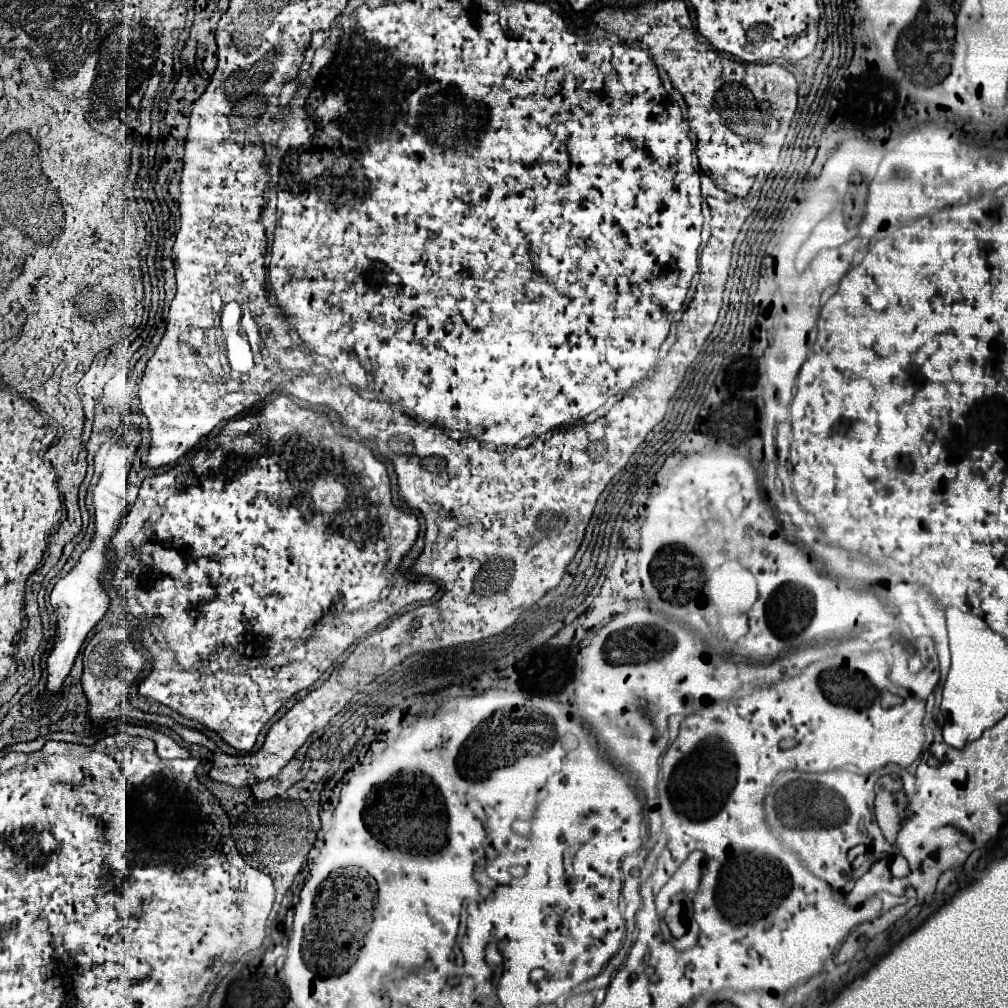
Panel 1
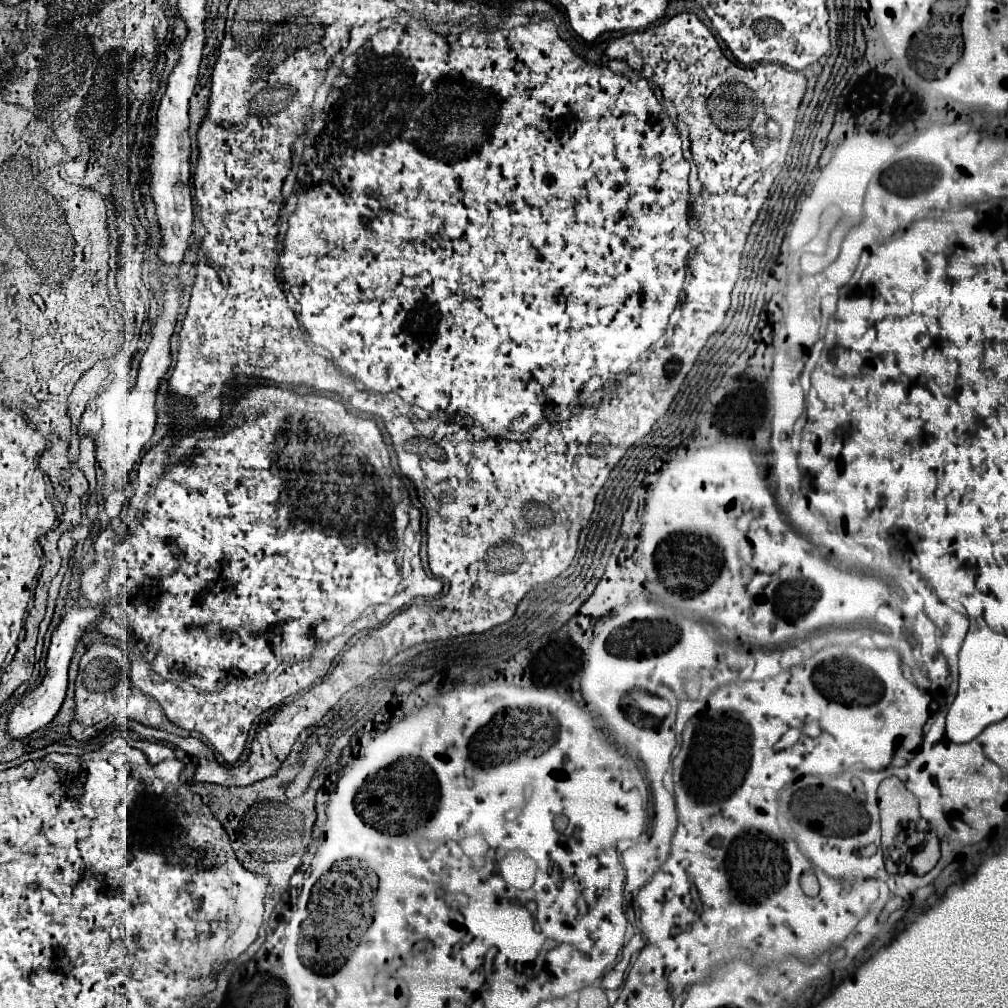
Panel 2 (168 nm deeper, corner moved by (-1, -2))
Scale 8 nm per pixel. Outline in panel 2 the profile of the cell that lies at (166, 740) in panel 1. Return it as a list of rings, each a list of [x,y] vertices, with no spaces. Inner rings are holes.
[[[133,739],[131,745],[133,745],[135,749],[139,749],[139,751],[143,751],[145,757],[147,757],[147,761],[149,761],[151,765],[157,765],[157,763],[163,761],[163,759],[175,757],[171,747],[161,745],[161,743],[155,743],[155,741],[135,741],[135,739]]]

